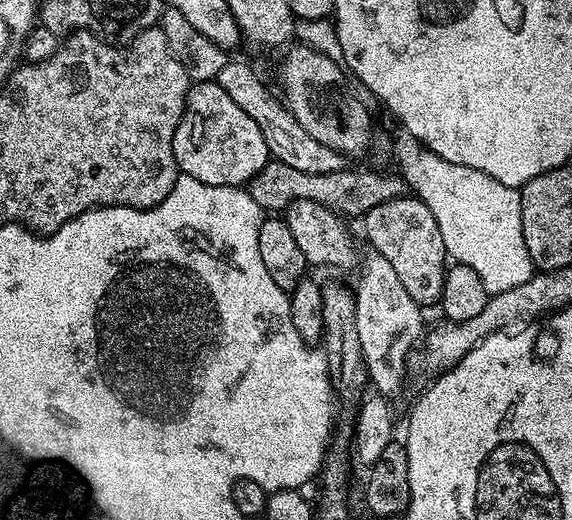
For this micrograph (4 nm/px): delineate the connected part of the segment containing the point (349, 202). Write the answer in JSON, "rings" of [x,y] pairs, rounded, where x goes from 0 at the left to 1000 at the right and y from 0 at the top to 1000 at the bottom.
{"rings":[[[470,304],[462,323],[430,354],[437,379],[463,410],[495,410],[514,387],[556,387],[598,417],[636,415],[654,394],[668,394],[684,383],[703,383],[715,373],[713,352],[698,333],[670,337],[664,329],[608,329],[596,325],[584,333],[528,333],[493,310]]]}

